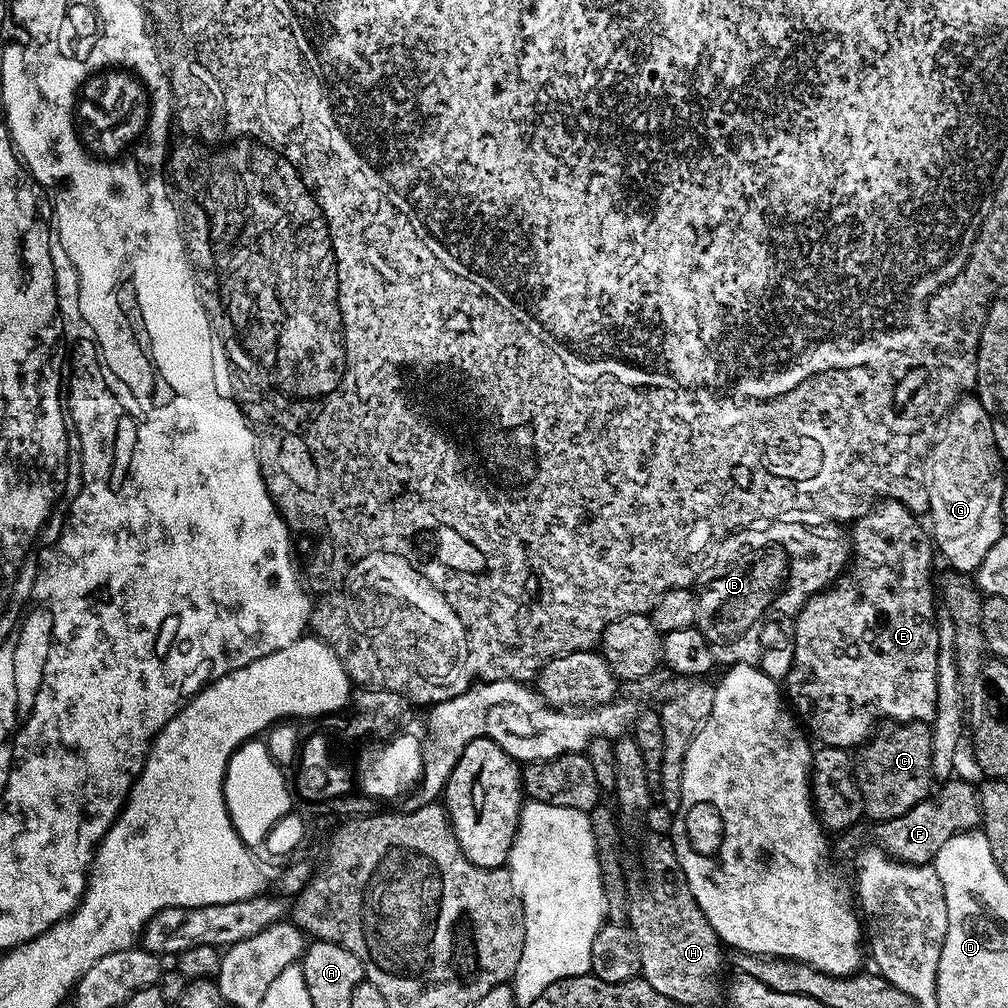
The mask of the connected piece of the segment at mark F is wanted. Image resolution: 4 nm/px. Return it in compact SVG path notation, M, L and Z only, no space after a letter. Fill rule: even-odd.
M951 778L943 781L927 800L918 801L906 814L879 825L883 847L889 856L905 860L907 864L932 864L938 850L960 832L971 832L981 827L980 793L977 785Z

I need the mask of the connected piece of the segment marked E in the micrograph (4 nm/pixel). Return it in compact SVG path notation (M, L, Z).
M890 500L887 502L877 502L869 508L868 513L865 516L859 516L850 528L850 548L854 555L851 557L850 563L846 571L837 578L836 583L825 588L824 591L819 592L817 596L812 596L804 604L802 611L795 613L794 623L796 629L794 630L794 666L790 670L786 681L786 696L790 701L791 707L794 709L795 715L802 721L803 727L807 729L813 737L814 735L820 739L821 745L829 744L835 748L847 748L849 750L856 750L861 747L873 735L875 726L879 720L892 720L888 722L895 722L896 724L908 724L911 720L916 720L919 724L931 725L934 714L936 713L936 699L938 698L938 630L936 629L936 622L938 619L938 611L936 612L936 600L932 597L932 552L934 556L934 544L931 539L920 529L917 513L911 512L911 510L904 504L899 504L896 500Z

